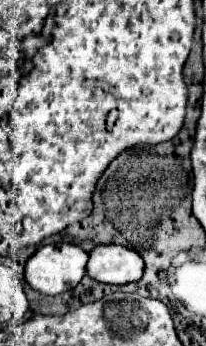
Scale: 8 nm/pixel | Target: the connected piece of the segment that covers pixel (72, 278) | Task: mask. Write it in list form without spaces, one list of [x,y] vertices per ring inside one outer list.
[[[68,242],[40,246],[26,262],[24,280],[42,294],[62,294],[86,274],[88,254]]]

